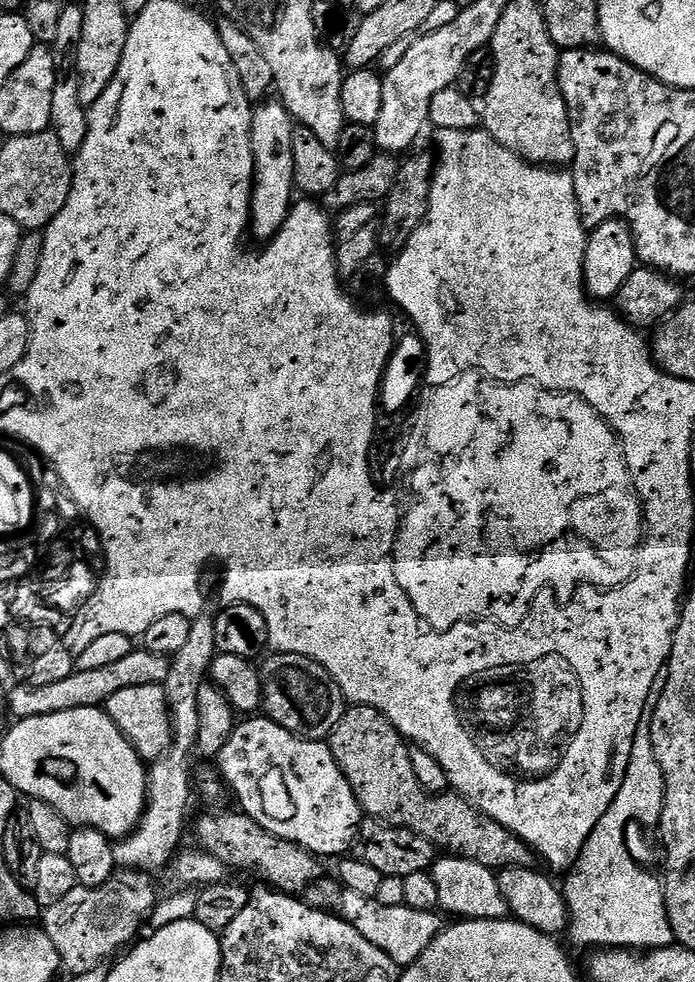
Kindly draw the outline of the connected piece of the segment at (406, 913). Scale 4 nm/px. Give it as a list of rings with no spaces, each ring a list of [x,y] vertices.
[[[332,878],[321,879],[307,893],[306,900],[312,907],[321,910],[336,910],[340,904],[340,919],[354,926],[354,930],[358,930],[358,934],[362,934],[366,942],[374,942],[374,946],[378,946],[378,950],[382,950],[397,966],[407,966],[415,962],[442,931],[441,925],[436,925],[435,911],[423,912],[417,908],[409,908],[405,903],[398,906],[382,906],[371,896],[342,891],[341,885]]]

